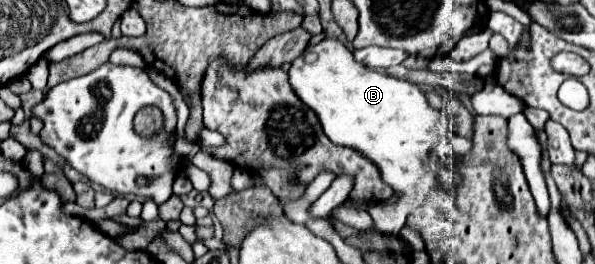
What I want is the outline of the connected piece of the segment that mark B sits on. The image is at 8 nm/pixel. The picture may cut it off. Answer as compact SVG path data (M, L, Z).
M335 37L323 39L317 45L305 47L305 51L297 59L291 61L287 75L289 75L289 83L291 83L293 91L297 93L297 97L317 113L325 135L335 145L353 147L359 153L363 153L365 157L369 157L379 167L383 181L401 193L401 199L397 203L393 203L393 205L381 203L381 205L375 205L375 209L369 209L369 215L373 217L375 227L379 227L381 233L397 235L401 231L401 227L405 225L409 213L423 203L425 195L429 193L429 189L433 185L433 169L435 169L433 149L451 135L445 129L445 119L447 119L445 111L431 109L425 93L417 85L413 85L405 79L377 73L375 69L369 69L369 67L357 63L353 59L353 53Z

